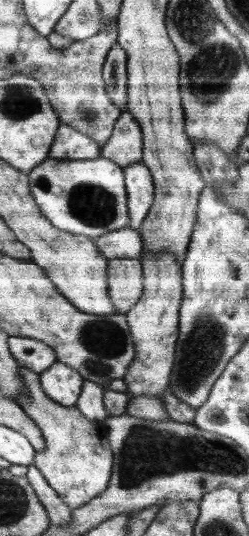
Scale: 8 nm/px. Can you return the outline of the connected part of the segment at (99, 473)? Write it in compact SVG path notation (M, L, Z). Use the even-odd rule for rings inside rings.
M19 365L23 382L29 390L29 397L17 397L23 412L39 427L45 438L45 449L35 453L33 464L46 477L47 483L70 510L89 503L95 496L106 491L113 479L114 452L109 440L109 429L105 424L90 421L76 406L58 405L53 398L47 397L42 389L39 373Z

